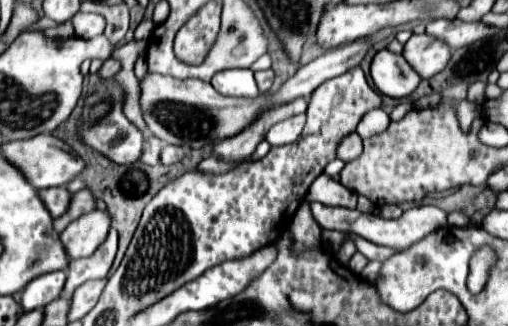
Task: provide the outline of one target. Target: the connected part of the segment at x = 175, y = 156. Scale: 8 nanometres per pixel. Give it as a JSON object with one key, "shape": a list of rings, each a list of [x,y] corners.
{"shape":[[[165,145],[163,151],[161,151],[161,163],[163,165],[171,165],[171,163],[177,163],[183,159],[183,149],[177,147],[177,145]]]}

